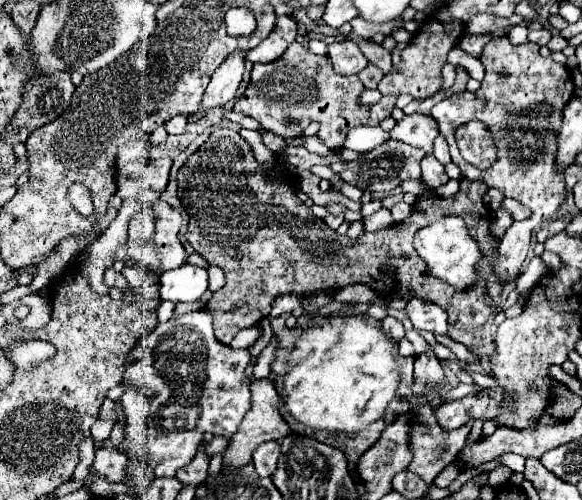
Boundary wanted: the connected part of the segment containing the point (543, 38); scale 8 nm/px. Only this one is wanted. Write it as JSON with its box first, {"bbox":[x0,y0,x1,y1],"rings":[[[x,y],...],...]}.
{"bbox":[528,27,552,45],"rings":[[[544,27],[542,29],[534,29],[534,31],[528,33],[528,41],[538,43],[538,45],[546,45],[550,41],[550,37],[552,37],[552,33],[548,29],[544,29]]]}

